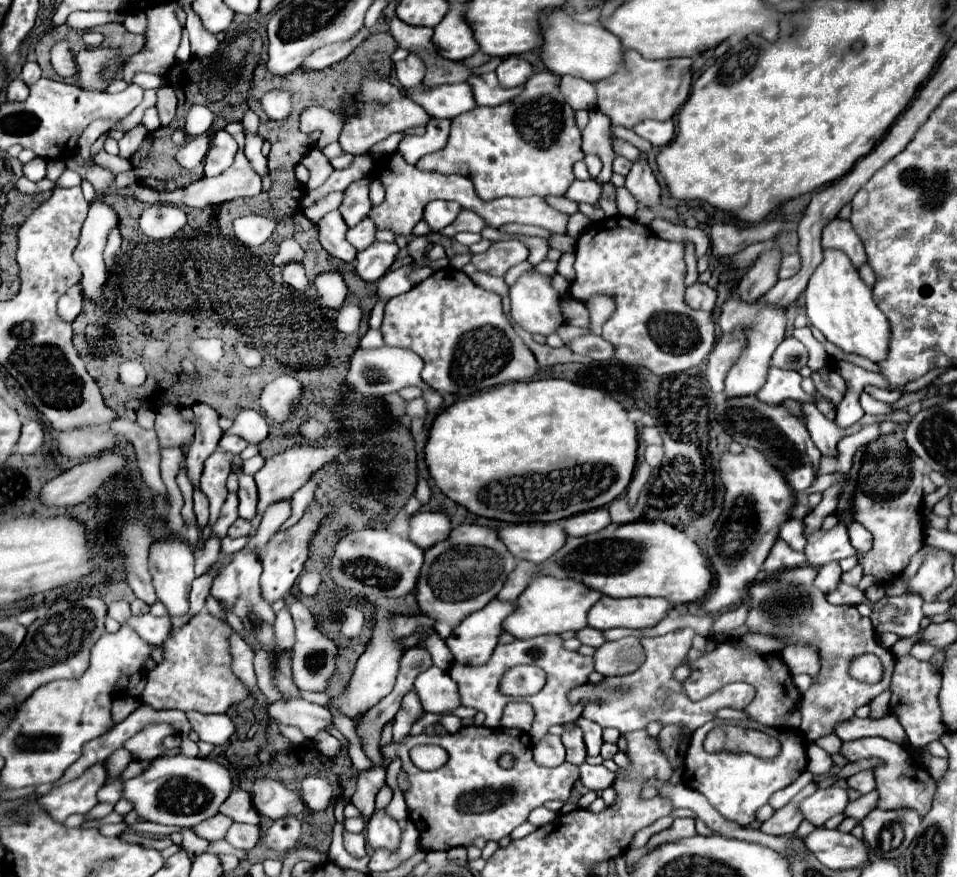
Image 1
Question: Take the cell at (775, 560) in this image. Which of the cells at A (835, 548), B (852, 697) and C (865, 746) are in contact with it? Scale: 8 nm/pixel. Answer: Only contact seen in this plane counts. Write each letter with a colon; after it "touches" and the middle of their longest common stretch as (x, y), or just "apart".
A: touches (805, 557)
B: touches (787, 568)
C: apart

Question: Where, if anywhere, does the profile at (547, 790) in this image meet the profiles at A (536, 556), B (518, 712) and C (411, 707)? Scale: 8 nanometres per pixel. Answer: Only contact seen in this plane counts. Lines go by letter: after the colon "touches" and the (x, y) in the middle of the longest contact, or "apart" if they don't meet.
A: apart
B: touches (514, 728)
C: touches (401, 740)

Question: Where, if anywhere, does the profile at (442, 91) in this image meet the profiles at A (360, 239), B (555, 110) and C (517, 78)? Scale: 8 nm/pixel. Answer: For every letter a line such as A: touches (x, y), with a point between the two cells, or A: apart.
A: apart
B: touches (463, 112)
C: apart

